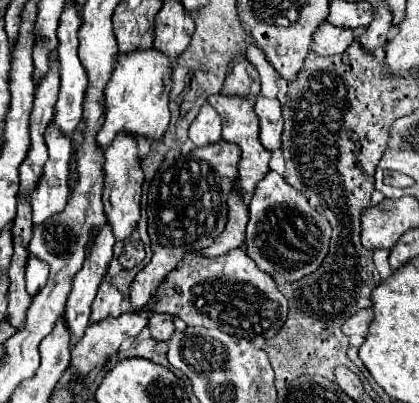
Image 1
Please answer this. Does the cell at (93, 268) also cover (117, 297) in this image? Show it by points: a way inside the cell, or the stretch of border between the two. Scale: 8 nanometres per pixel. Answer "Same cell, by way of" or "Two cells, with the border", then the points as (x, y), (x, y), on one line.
Two cells, with the border (90, 323), (91, 306), (93, 305), (93, 300), (97, 295), (99, 286), (103, 281)

